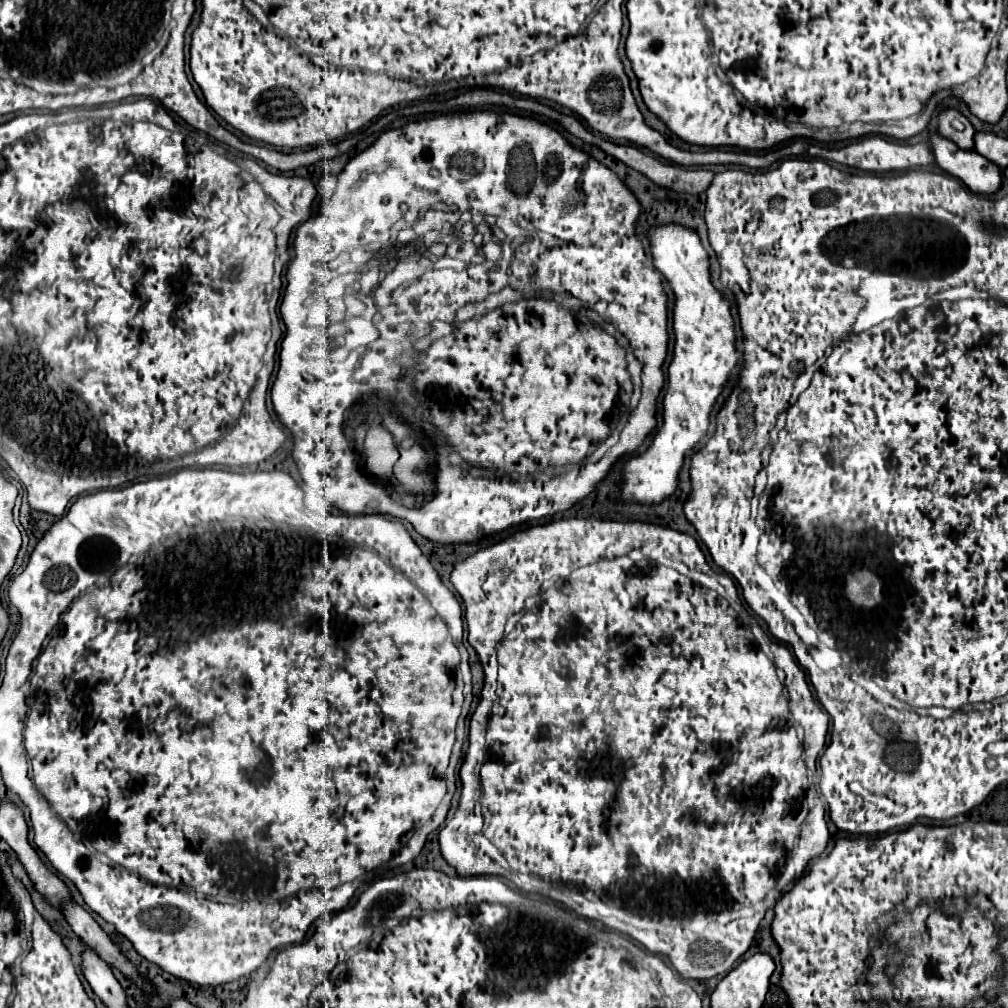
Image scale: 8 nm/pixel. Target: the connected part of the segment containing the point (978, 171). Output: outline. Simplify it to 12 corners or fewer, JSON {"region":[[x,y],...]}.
{"region":[[932,136],[938,166],[976,194],[996,194],[1000,168]]}

